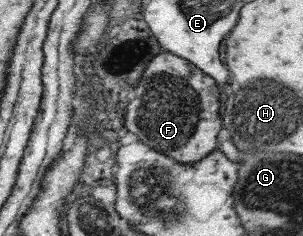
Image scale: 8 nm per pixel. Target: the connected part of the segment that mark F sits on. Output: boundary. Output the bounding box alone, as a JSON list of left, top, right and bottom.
[125,51,223,163]

